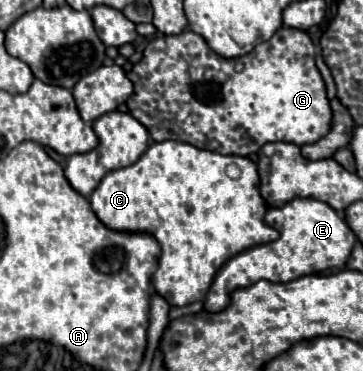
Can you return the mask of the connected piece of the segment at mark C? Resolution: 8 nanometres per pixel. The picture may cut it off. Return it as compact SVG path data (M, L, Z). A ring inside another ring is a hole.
M182 141L152 143L134 163L110 171L90 197L98 219L116 231L150 231L160 247L160 269L154 289L172 305L204 299L218 269L234 255L278 239L278 231L264 223L266 203L260 195L256 163L248 157L220 155ZM226 165L238 165L240 177L230 179Z

